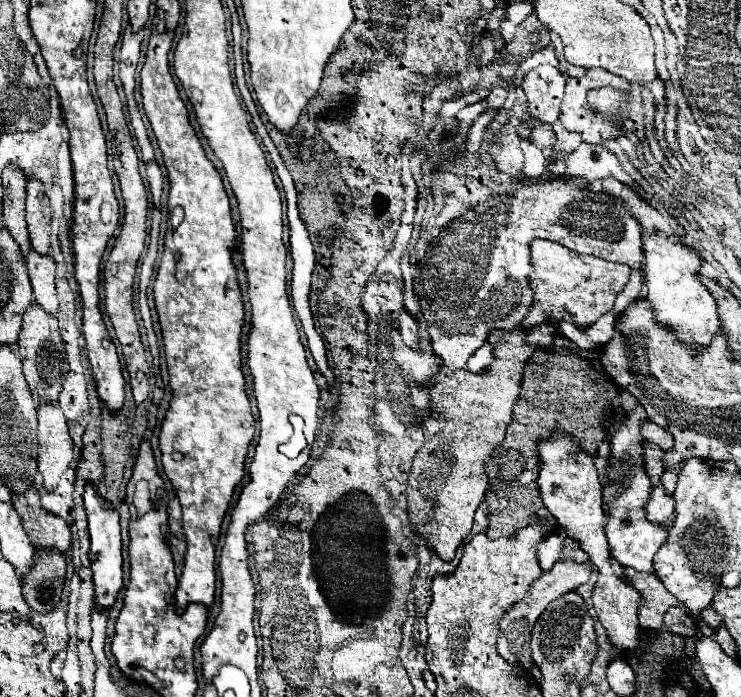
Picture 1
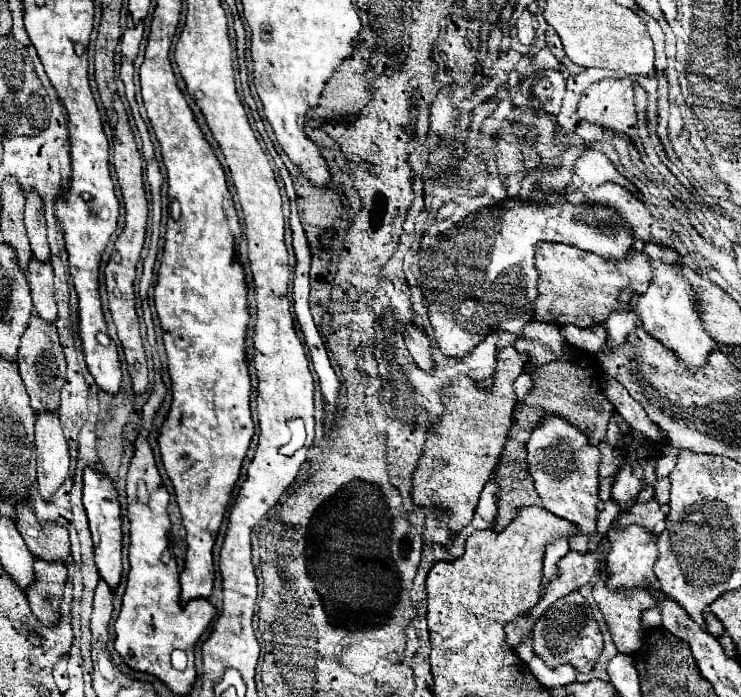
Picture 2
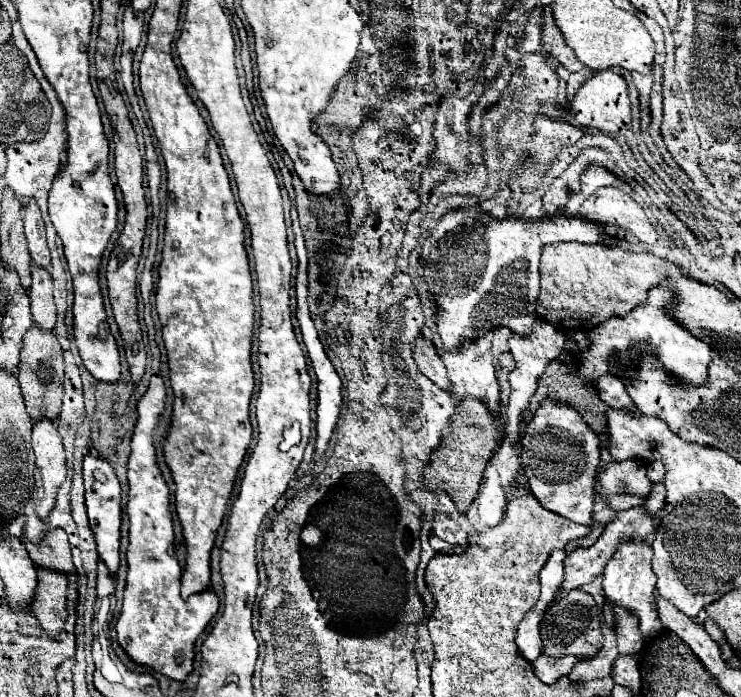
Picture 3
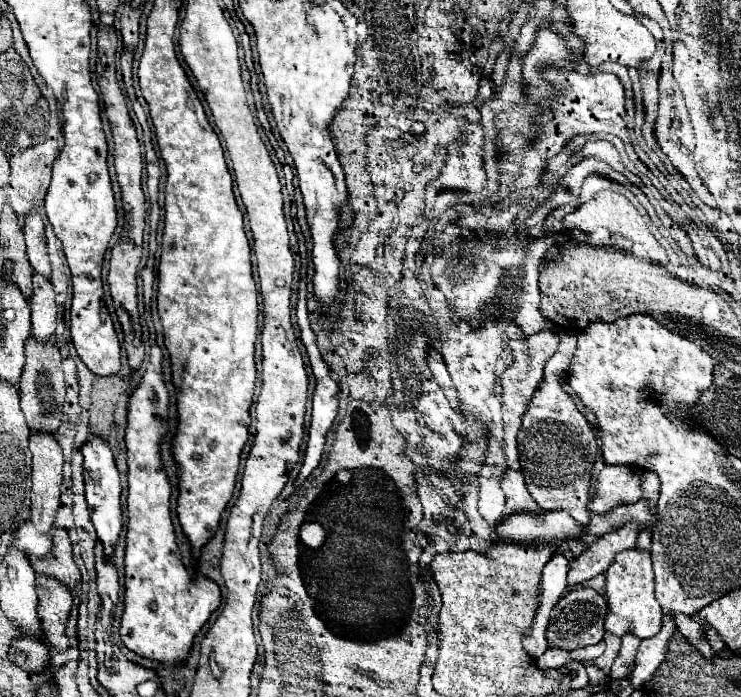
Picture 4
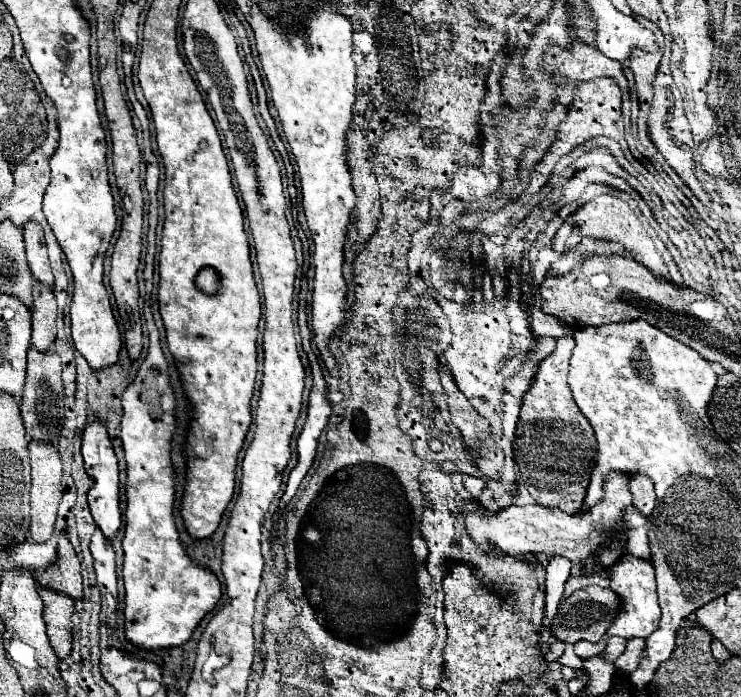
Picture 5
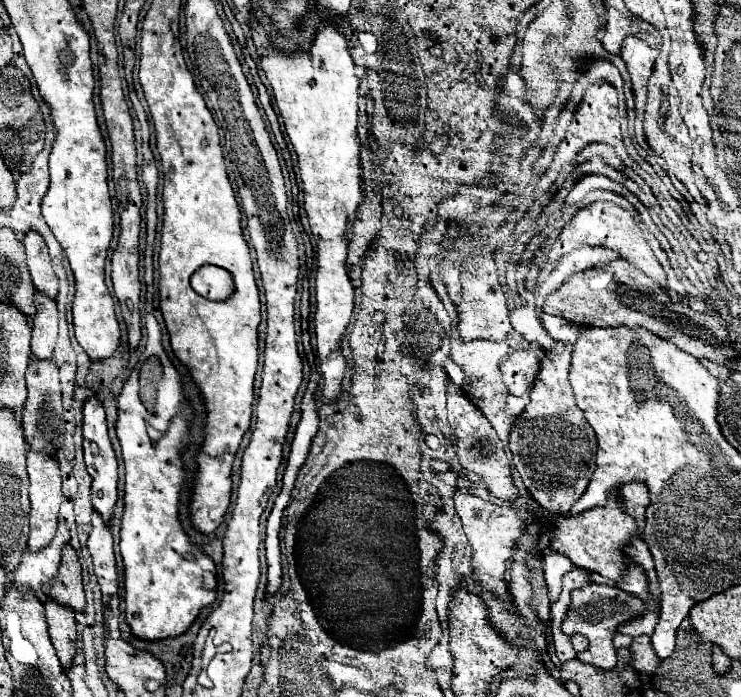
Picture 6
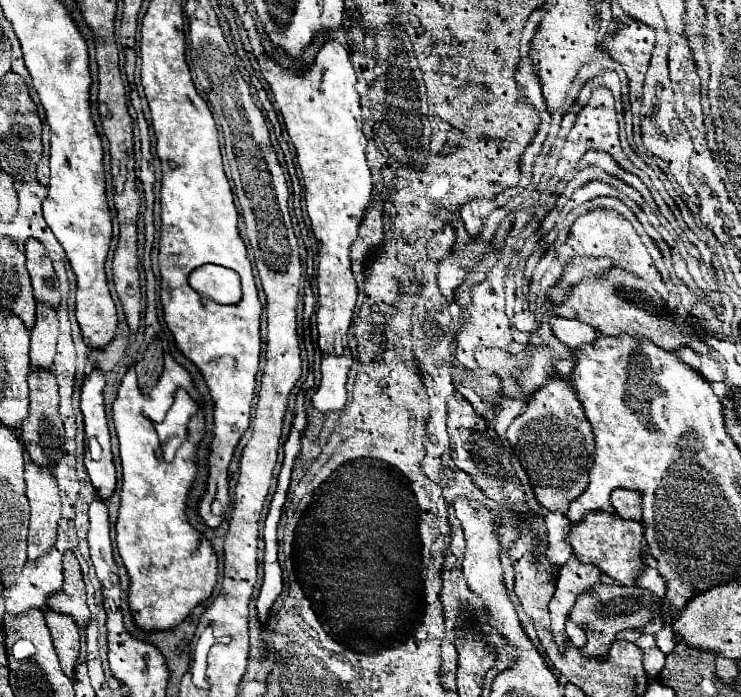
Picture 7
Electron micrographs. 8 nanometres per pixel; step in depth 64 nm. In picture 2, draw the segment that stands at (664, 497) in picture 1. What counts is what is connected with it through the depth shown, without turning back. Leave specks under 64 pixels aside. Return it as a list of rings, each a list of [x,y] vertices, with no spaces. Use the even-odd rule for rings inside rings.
[[[652,498],[646,504],[636,504],[630,510],[630,514],[624,514],[618,520],[614,520],[612,528],[626,526],[626,524],[632,524],[632,522],[640,522],[642,526],[648,526],[650,530],[656,530],[664,520],[666,520],[666,510],[662,508],[662,504],[658,504],[658,500]]]

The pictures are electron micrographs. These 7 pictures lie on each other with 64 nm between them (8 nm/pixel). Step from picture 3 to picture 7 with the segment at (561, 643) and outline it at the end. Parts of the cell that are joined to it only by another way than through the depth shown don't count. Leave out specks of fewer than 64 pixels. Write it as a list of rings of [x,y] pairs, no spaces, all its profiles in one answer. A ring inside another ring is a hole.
[[[594,584],[588,592],[578,594],[576,604],[570,612],[570,622],[582,628],[588,636],[586,656],[596,660],[606,660],[608,650],[614,642],[614,636],[626,628],[644,628],[656,616],[656,596],[640,586],[606,586]]]

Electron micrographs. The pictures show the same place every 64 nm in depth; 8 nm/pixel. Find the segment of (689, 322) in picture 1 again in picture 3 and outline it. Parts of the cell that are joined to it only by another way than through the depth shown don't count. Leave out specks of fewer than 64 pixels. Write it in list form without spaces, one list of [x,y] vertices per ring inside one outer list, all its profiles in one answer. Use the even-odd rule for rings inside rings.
[[[654,286],[648,292],[648,300],[644,300],[642,304],[638,304],[632,312],[628,312],[628,316],[614,316],[602,324],[598,324],[598,328],[590,330],[588,334],[592,336],[592,346],[586,352],[580,352],[580,376],[586,384],[596,384],[596,380],[602,374],[612,374],[610,372],[610,360],[614,354],[620,356],[622,368],[628,368],[632,364],[632,354],[630,352],[630,344],[634,344],[634,348],[638,348],[638,344],[642,346],[652,346],[656,350],[656,356],[676,374],[678,380],[682,380],[682,384],[704,384],[706,376],[708,376],[708,362],[712,358],[712,348],[708,344],[704,344],[702,340],[698,340],[696,336],[692,336],[672,314],[672,306],[676,304],[676,294],[672,286]]]

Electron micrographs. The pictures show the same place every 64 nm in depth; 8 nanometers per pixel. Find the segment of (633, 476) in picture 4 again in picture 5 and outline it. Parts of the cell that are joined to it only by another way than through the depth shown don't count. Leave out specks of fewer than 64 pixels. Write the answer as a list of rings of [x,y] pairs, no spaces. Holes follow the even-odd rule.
[[[610,472],[604,480],[604,498],[588,508],[582,516],[570,516],[558,508],[544,508],[538,504],[532,506],[508,506],[500,512],[486,512],[482,506],[470,508],[472,502],[466,504],[466,532],[474,536],[474,542],[480,546],[496,546],[504,554],[516,556],[522,552],[542,552],[548,556],[560,554],[572,560],[572,564],[582,564],[582,560],[590,560],[594,552],[610,538],[614,532],[610,526],[618,522],[632,504],[630,492],[630,476],[626,472]]]

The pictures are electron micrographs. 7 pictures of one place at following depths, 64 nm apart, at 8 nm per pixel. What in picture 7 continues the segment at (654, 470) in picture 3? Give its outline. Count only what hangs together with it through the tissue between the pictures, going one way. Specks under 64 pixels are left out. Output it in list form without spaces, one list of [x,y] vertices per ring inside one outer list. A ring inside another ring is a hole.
[[[626,490],[626,500],[624,498],[614,498],[614,508],[622,518],[628,520],[642,520],[642,494],[640,492],[630,492]]]

